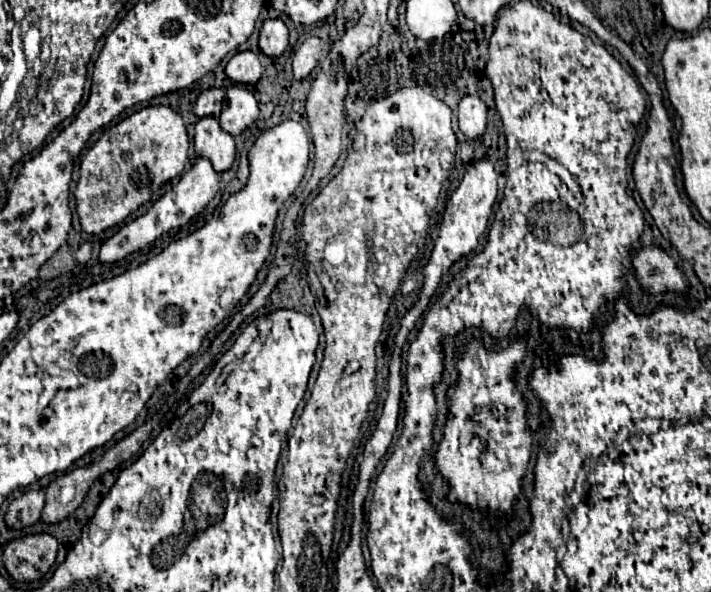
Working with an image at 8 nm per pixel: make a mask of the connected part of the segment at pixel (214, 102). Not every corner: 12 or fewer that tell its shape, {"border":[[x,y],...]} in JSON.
{"border":[[224,88],[204,90],[196,102],[196,116],[218,116]]}

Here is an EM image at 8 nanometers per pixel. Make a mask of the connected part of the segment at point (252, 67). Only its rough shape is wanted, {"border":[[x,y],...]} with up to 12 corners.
{"border":[[244,50],[226,64],[232,82],[256,84],[264,68],[258,54]]}

